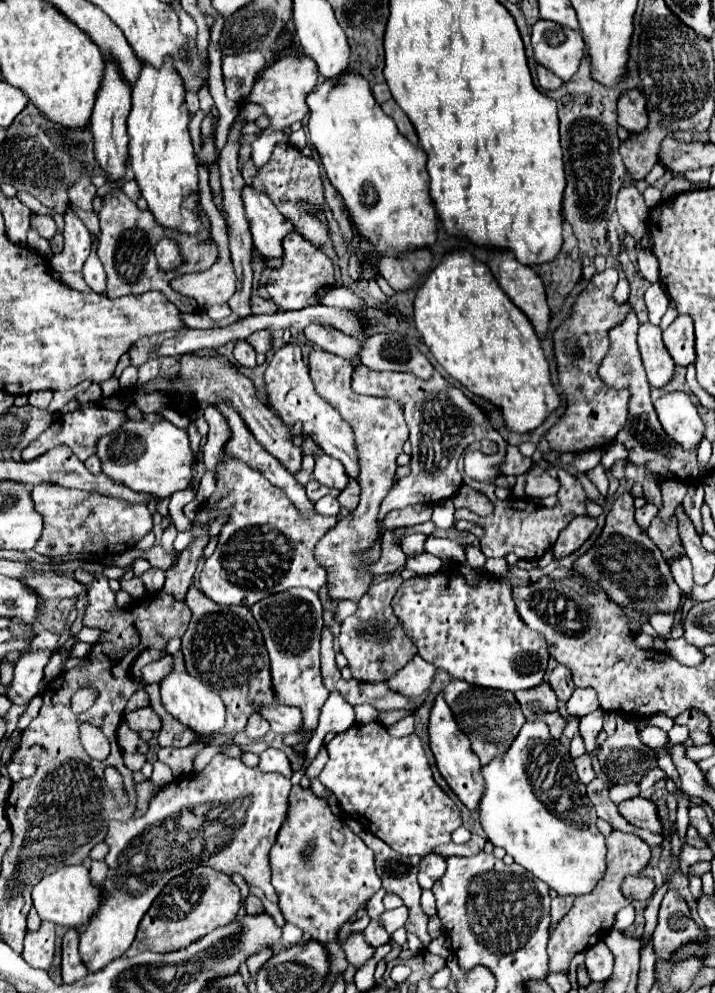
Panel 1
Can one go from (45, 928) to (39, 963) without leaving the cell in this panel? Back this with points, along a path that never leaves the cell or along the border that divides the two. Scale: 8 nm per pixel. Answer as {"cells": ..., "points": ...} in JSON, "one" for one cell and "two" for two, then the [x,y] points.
{"cells":"one","points":[[36,960]]}

